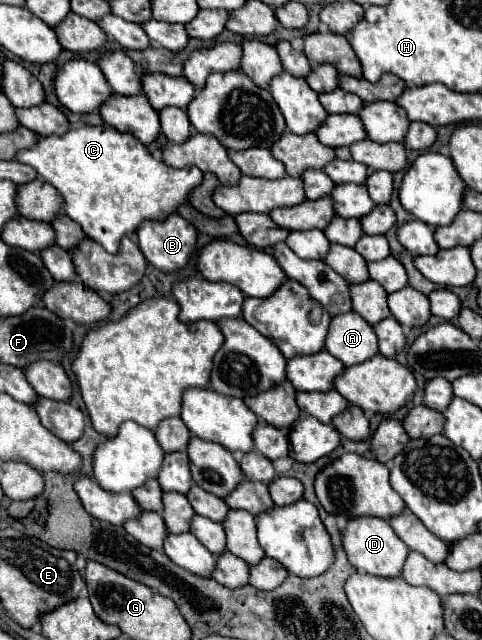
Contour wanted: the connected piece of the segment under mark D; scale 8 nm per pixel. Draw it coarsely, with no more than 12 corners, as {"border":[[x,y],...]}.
{"border":[[350,520],[342,542],[358,572],[398,578],[410,554],[390,524]]}

